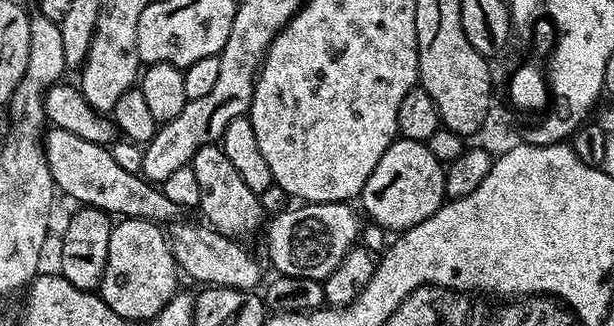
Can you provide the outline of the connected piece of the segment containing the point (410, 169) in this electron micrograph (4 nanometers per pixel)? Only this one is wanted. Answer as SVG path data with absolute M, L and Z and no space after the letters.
M397 137L395 142L382 152L382 160L378 160L374 172L370 172L370 180L362 188L359 201L364 202L364 210L384 230L403 232L414 228L414 224L422 224L446 201L444 193L445 167L434 160L430 148L418 140Z

